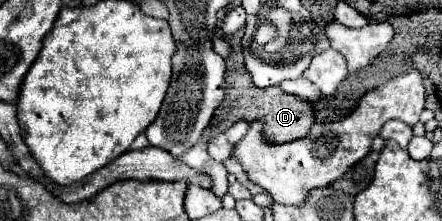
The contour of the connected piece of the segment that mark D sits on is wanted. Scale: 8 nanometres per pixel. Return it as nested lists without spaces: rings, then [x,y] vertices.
[[[237,31],[235,35],[229,37],[229,45],[231,45],[231,55],[225,59],[227,61],[227,73],[225,73],[225,99],[221,101],[221,105],[215,109],[215,115],[205,131],[205,139],[215,137],[223,131],[227,131],[227,127],[235,125],[237,121],[247,121],[247,123],[255,123],[261,121],[265,125],[263,137],[269,143],[287,143],[287,141],[295,141],[301,139],[309,133],[311,125],[315,123],[315,115],[313,109],[307,101],[295,97],[295,95],[287,95],[283,93],[279,87],[267,87],[267,89],[259,89],[253,83],[241,83],[239,75],[235,75],[235,71],[243,69],[243,53],[241,53],[241,37],[243,31]]]

